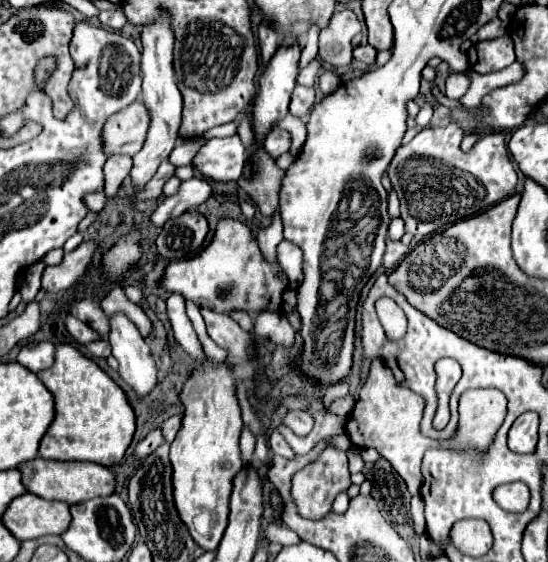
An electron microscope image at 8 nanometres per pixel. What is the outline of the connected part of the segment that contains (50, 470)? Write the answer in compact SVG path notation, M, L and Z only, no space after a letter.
M33 459L29 463L19 465L23 471L23 483L27 483L27 491L43 497L43 499L57 499L67 505L77 505L87 499L107 497L115 491L117 477L111 469L97 465L97 463L83 463L83 461L47 461L47 459Z

